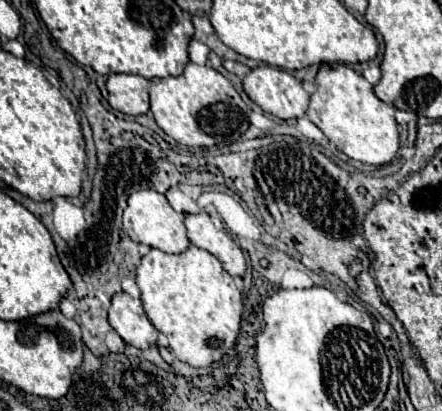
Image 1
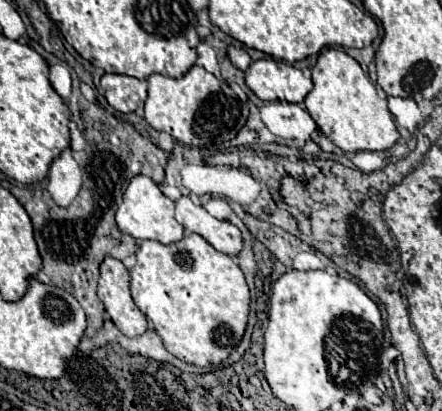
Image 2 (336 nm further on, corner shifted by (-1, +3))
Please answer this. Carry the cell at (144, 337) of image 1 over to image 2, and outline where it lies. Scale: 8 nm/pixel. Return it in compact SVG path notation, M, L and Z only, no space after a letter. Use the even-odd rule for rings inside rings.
M107 257L101 263L97 293L105 305L105 311L125 337L139 337L147 331L147 317L131 299L129 271L121 261Z

